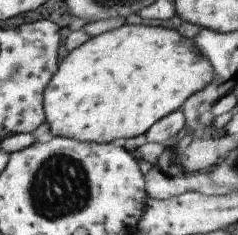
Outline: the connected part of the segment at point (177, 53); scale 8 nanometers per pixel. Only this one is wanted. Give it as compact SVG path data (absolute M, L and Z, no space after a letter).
M123 24L89 38L57 63L55 74L42 92L42 112L49 132L55 137L94 143L132 139L143 135L160 118L179 109L187 98L203 90L212 78L210 62L199 52L191 38L161 26Z

